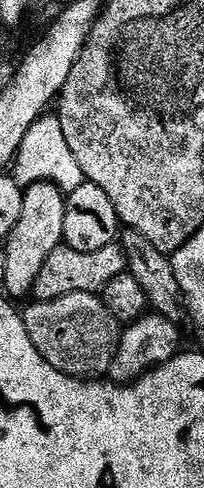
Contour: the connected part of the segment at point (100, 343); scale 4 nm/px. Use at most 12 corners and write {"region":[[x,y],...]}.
{"region":[[101,295],[30,302],[26,333],[48,366],[102,378],[123,325]]}

